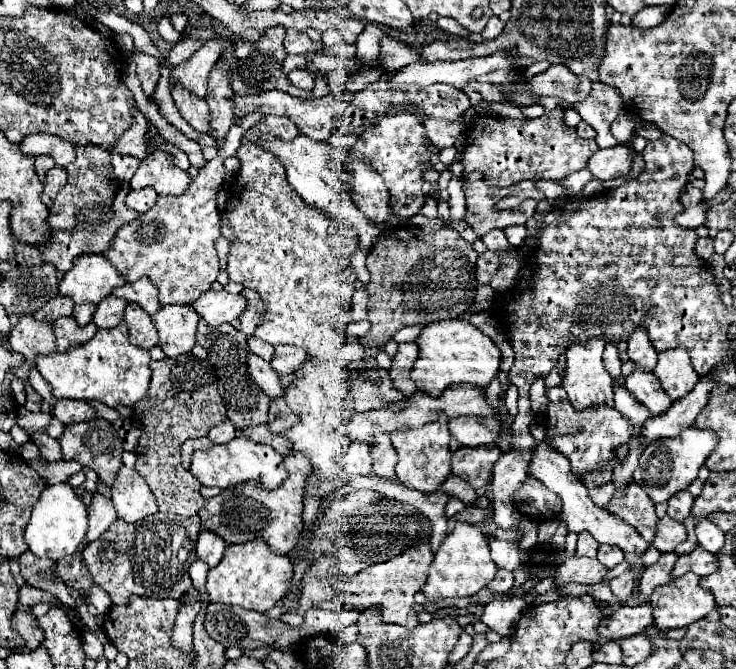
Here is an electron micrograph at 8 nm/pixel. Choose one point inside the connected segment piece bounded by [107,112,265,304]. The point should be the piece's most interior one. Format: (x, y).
(174, 243)

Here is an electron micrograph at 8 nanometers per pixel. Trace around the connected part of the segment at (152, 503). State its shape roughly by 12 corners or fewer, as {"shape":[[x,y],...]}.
{"shape":[[121,466],[111,498],[119,518],[137,522],[157,500],[137,470]]}

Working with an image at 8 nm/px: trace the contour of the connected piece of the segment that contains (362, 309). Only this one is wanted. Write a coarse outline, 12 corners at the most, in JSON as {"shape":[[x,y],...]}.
{"shape":[[356,289],[351,300],[351,318],[365,320],[367,292]]}

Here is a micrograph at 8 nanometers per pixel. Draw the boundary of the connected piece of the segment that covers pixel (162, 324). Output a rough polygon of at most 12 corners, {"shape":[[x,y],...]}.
{"shape":[[163,306],[151,320],[169,358],[193,350],[199,316]]}

